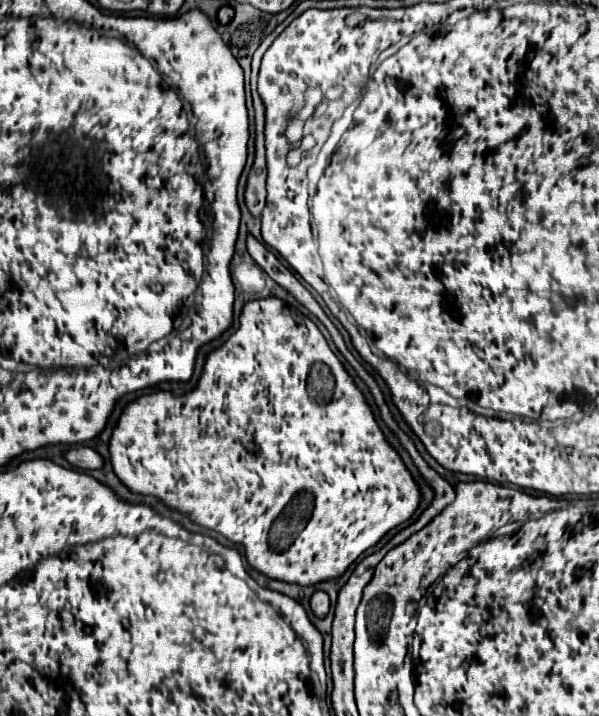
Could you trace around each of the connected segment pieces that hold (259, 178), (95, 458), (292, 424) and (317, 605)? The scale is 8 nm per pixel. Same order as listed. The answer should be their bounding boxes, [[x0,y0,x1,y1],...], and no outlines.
[[245,130,265,218],[63,446,103,470],[109,296,421,586],[311,592,329,618]]

